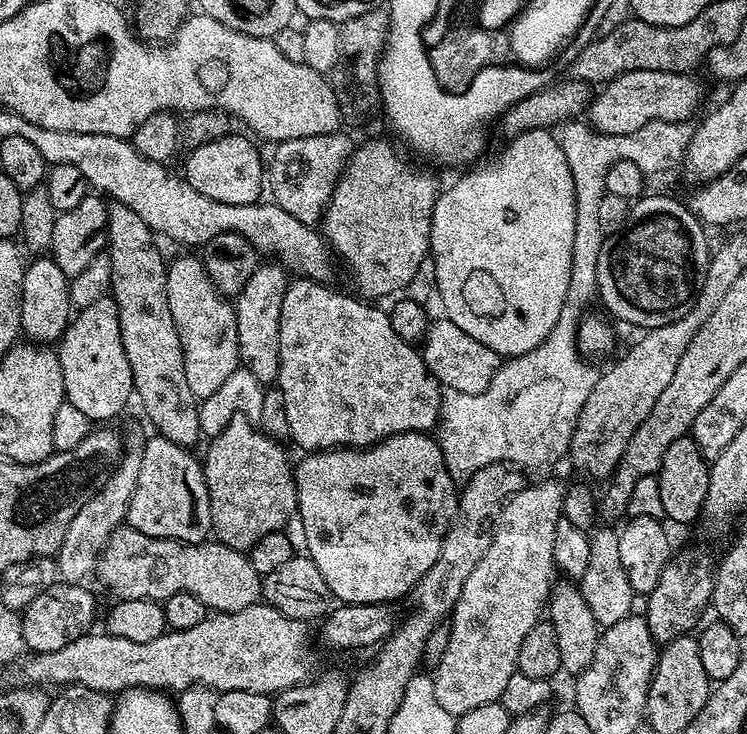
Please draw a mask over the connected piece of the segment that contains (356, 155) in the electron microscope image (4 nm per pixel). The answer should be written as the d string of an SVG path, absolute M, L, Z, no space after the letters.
M368 140L364 145L357 147L353 151L352 156L348 159L348 165L344 167L344 172L340 176L340 180L336 184L334 194L328 203L328 209L322 217L322 235L326 241L327 247L344 264L348 264L348 268L352 271L352 280L356 283L355 291L364 298L376 298L372 296L392 296L403 293L408 287L410 278L414 278L414 274L418 270L418 266L422 266L424 260L429 259L430 249L432 247L432 208L436 204L438 195L438 187L436 188L436 180L424 168L419 168L416 164L411 164L394 145L388 140Z

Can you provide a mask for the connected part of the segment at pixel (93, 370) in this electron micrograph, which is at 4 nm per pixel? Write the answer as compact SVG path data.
M111 295L98 298L91 306L71 317L68 329L58 341L58 355L64 379L64 395L93 422L112 422L134 396L132 371L122 346L120 311Z

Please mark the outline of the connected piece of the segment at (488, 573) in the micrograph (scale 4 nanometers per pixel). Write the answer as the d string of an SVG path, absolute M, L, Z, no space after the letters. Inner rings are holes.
M544 480L541 484L529 483L514 493L504 503L502 514L496 521L490 550L486 550L478 566L474 566L470 578L466 578L466 586L462 586L462 594L448 624L446 652L434 668L434 694L442 710L454 717L474 710L474 706L497 703L506 682L516 671L518 646L522 646L522 638L526 638L528 631L541 619L554 583L554 526L558 526L562 518L565 489L565 485L556 480Z

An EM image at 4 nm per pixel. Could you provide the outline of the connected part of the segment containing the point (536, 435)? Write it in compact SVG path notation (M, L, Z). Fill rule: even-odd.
M652 120L646 126L642 126L642 130L634 130L630 134L625 136L607 136L601 132L593 130L587 123L576 124L580 122L568 122L559 129L558 139L560 141L560 149L562 154L566 154L566 162L570 166L570 174L572 175L572 181L574 182L574 194L576 195L576 213L574 214L574 246L572 247L572 253L570 254L570 282L568 283L568 289L566 290L566 298L564 299L564 305L560 311L560 317L558 322L554 326L554 330L550 333L546 339L541 342L533 352L527 352L525 356L518 356L515 358L508 358L503 361L501 367L497 368L495 374L492 376L490 386L486 386L486 390L482 390L478 394L462 394L458 390L453 388L444 388L440 394L440 423L438 425L438 443L442 454L444 455L444 461L448 467L448 473L451 474L457 481L467 481L469 476L472 476L478 470L482 470L486 466L491 464L507 464L509 466L515 466L521 470L529 470L528 468L548 468L552 463L555 462L559 456L563 457L568 451L568 443L572 440L572 431L576 425L576 419L578 414L582 410L582 406L586 402L586 398L590 398L590 390L596 384L596 376L594 371L592 372L591 363L586 362L585 357L580 355L578 346L576 345L576 329L580 327L580 321L585 315L587 306L591 300L597 299L598 293L596 287L598 286L598 254L602 254L602 246L604 245L604 231L598 226L598 202L604 196L604 179L606 178L606 170L610 170L610 166L614 166L614 162L619 160L629 160L634 162L634 166L643 168L645 173L652 174L652 172L664 172L667 168L672 168L681 163L686 154L686 150L690 146L690 138L692 137L694 128L691 123L679 120L678 122L668 122L666 120Z

